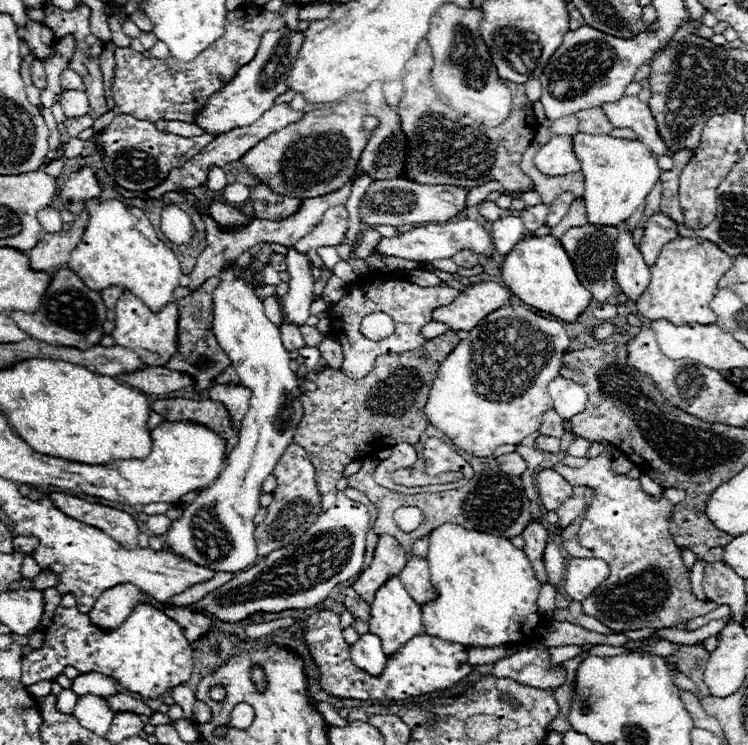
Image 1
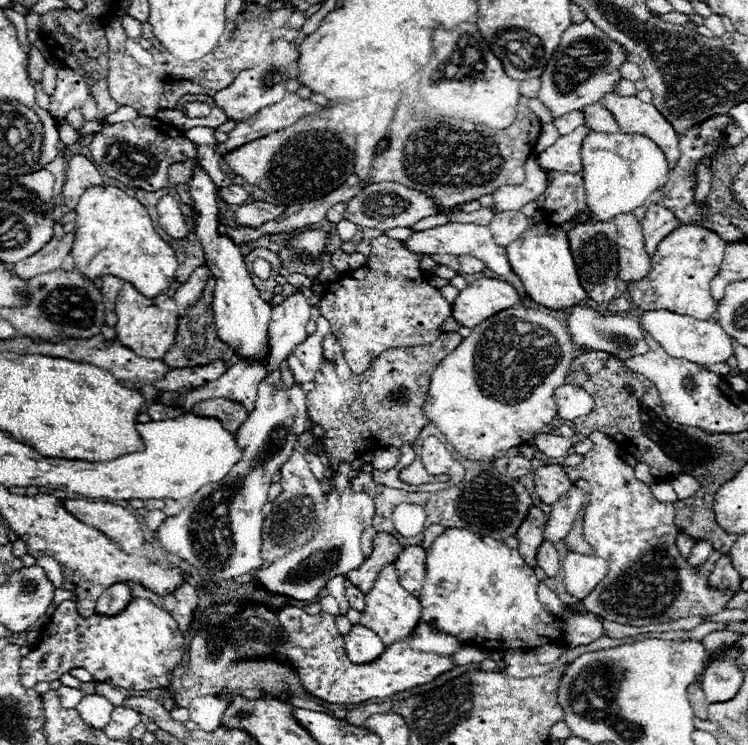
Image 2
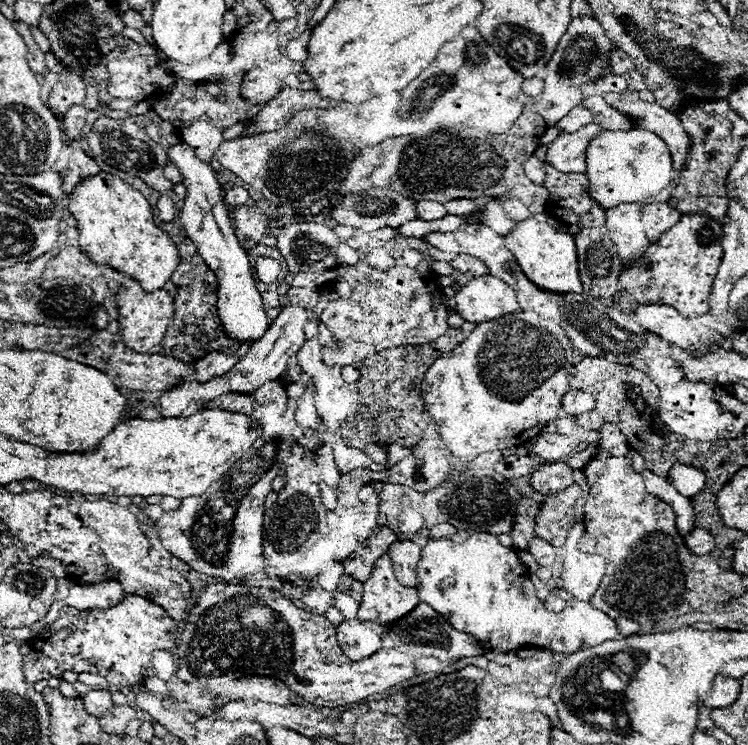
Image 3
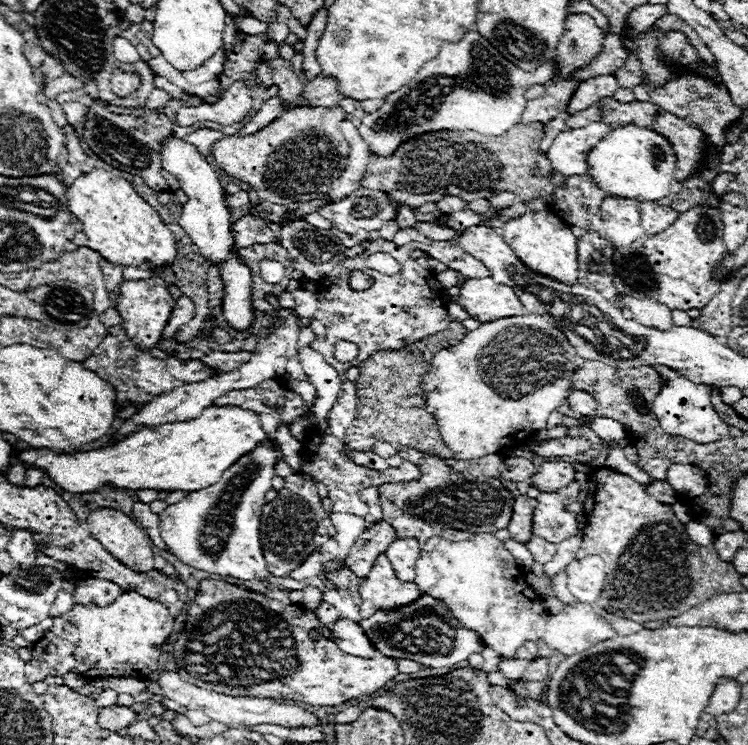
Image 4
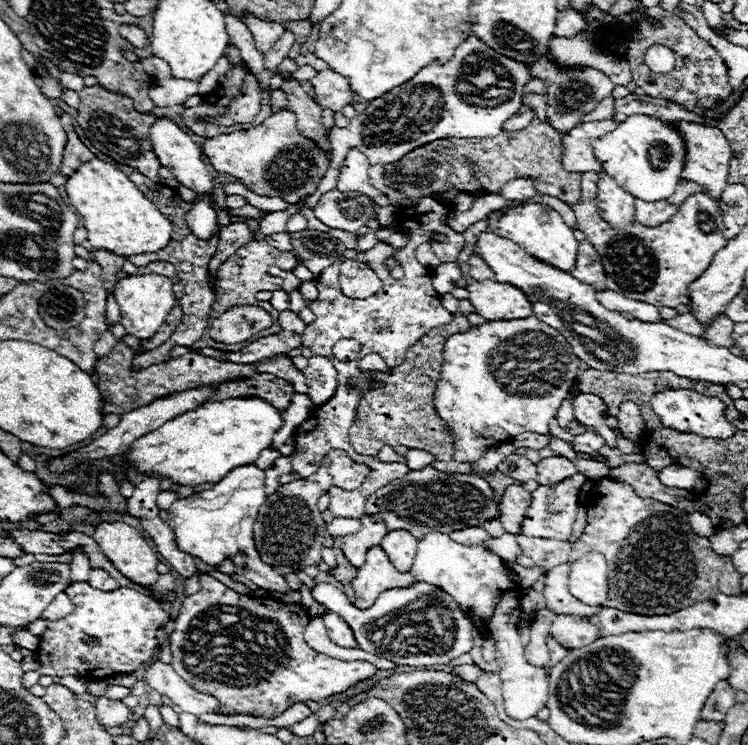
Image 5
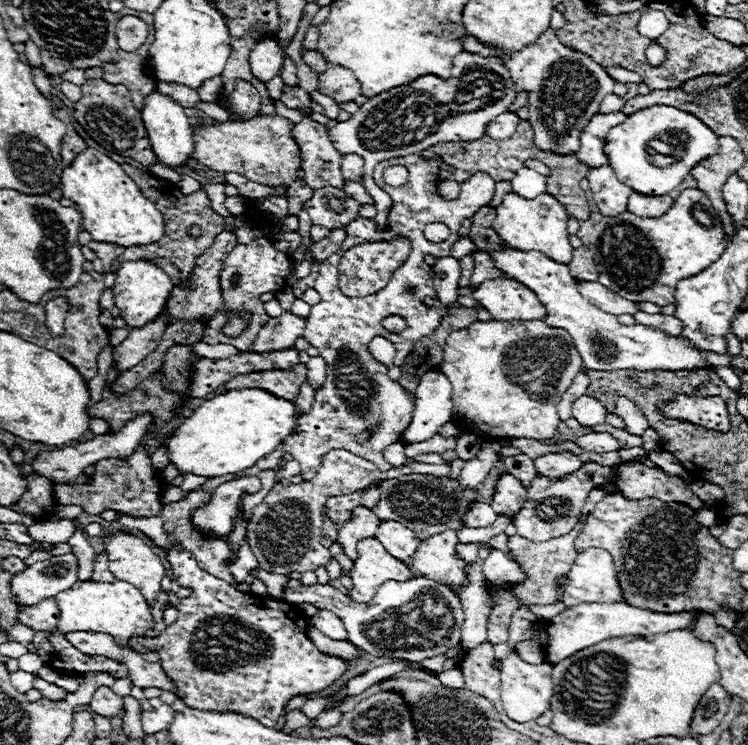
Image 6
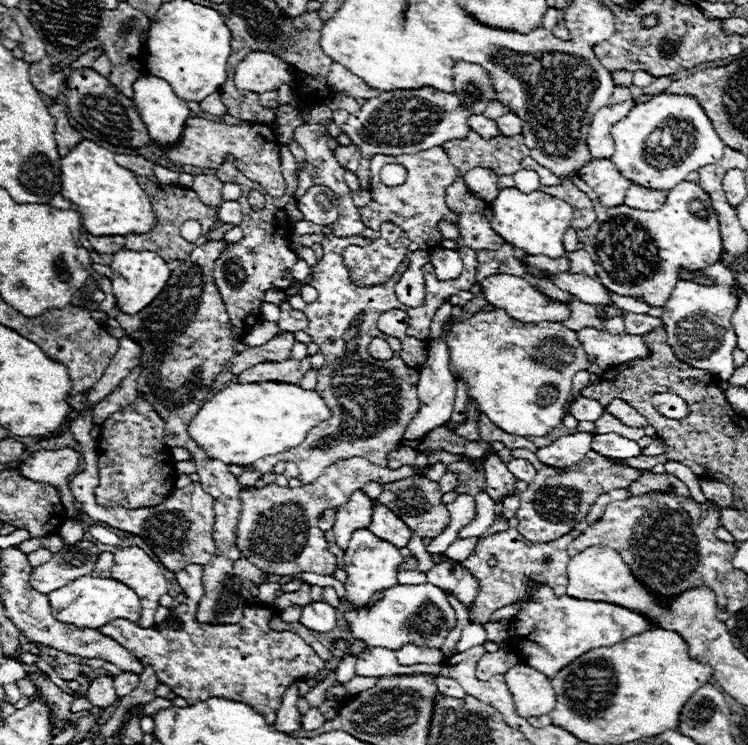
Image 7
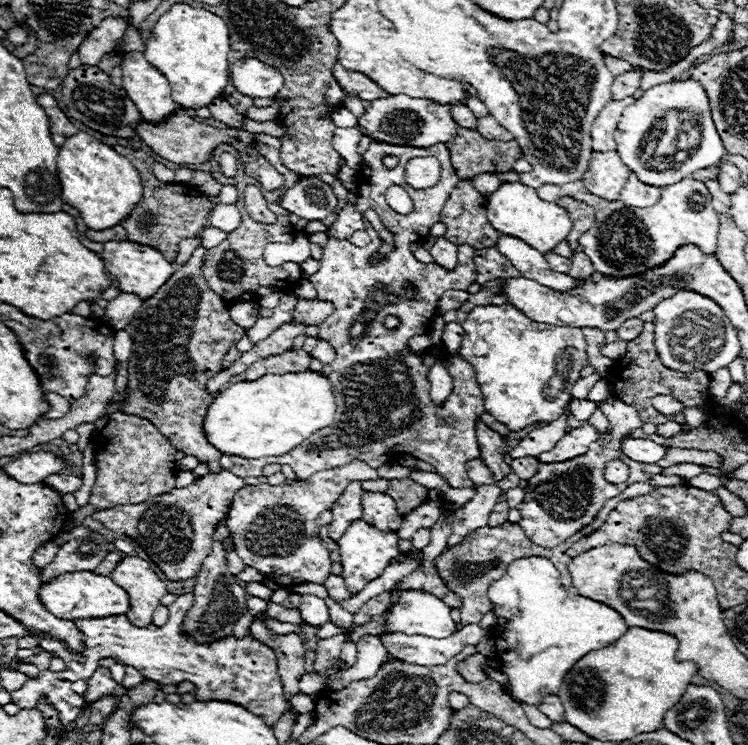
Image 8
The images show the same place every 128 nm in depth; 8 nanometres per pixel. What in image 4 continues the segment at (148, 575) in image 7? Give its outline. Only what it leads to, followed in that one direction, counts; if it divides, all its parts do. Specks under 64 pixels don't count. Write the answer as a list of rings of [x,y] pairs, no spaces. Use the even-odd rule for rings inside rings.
[[[100,508],[94,510],[86,520],[88,532],[122,564],[130,566],[136,572],[150,572],[154,570],[154,552],[150,548],[150,538],[142,528],[138,528],[126,514],[112,510],[112,508]]]

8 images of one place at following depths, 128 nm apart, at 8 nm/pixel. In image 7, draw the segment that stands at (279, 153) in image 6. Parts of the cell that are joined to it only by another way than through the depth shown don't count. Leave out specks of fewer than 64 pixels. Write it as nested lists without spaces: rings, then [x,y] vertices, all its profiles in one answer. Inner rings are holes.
[[[188,118],[184,124],[182,138],[176,146],[166,148],[164,154],[176,162],[176,164],[192,164],[198,168],[218,168],[226,154],[232,154],[236,158],[236,168],[250,180],[264,186],[264,190],[272,196],[276,192],[282,192],[284,178],[280,172],[280,156],[276,150],[276,136],[274,132],[264,124],[252,124],[244,122],[240,126],[230,124],[218,124],[204,118]]]

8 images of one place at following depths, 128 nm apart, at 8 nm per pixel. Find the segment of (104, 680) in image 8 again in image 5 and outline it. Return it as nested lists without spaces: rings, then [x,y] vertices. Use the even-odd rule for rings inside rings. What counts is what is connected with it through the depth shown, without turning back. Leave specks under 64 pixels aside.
[[[106,696],[96,698],[96,718],[100,718],[100,724],[106,728],[122,726],[130,718],[130,708],[124,706],[120,700],[108,700]]]

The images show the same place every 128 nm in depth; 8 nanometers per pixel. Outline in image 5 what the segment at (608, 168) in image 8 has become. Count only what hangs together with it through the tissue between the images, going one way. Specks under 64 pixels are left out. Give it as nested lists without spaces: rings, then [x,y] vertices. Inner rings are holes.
[[[604,172],[598,174],[598,214],[612,226],[628,226],[634,222],[634,198]]]

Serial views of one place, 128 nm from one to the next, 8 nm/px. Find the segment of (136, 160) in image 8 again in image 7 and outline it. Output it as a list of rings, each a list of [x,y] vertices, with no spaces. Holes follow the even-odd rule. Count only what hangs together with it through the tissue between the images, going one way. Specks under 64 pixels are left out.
[[[116,154],[116,162],[120,162],[120,166],[128,166],[128,170],[132,170],[136,174],[136,180],[140,182],[140,186],[144,186],[144,192],[148,194],[148,200],[152,202],[152,210],[156,214],[156,226],[146,232],[146,234],[128,234],[126,236],[126,248],[128,250],[152,250],[156,254],[160,254],[164,260],[184,260],[188,258],[188,254],[196,248],[202,246],[206,240],[196,240],[196,242],[188,242],[180,236],[180,226],[186,220],[198,220],[202,224],[202,236],[206,236],[212,228],[212,224],[216,222],[216,210],[212,206],[206,206],[204,202],[200,202],[200,198],[196,196],[194,190],[186,190],[180,186],[164,186],[158,184],[156,176],[154,176],[154,164],[142,156],[128,156],[128,154]]]

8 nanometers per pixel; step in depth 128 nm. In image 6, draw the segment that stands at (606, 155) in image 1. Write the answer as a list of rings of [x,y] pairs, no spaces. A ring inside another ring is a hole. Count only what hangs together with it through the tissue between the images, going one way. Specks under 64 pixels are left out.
[[[658,104],[658,106],[642,108],[634,114],[630,114],[626,122],[614,126],[608,132],[606,154],[608,154],[608,164],[614,168],[620,182],[626,182],[626,186],[630,186],[632,190],[636,190],[640,194],[656,196],[656,194],[668,194],[670,190],[674,190],[694,166],[698,166],[704,158],[718,154],[718,136],[708,126],[704,126],[704,122],[700,118],[696,118],[694,114],[678,110],[674,106]],[[666,134],[686,136],[684,156],[676,164],[670,164],[666,168],[658,168],[658,166],[650,164],[650,160],[648,160],[650,158],[648,142],[654,138],[666,136]]]

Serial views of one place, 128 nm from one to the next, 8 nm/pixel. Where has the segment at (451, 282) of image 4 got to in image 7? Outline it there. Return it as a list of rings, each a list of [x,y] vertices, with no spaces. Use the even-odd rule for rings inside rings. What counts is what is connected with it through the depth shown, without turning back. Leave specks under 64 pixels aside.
[[[440,246],[440,248],[434,248],[430,252],[430,258],[432,258],[430,262],[432,262],[434,270],[436,270],[436,276],[440,280],[454,280],[454,278],[458,278],[462,274],[464,264],[462,264],[462,258],[460,258],[460,254],[456,250]],[[448,300],[438,308],[432,326],[430,326],[430,336],[428,336],[428,358],[426,362],[420,366],[420,382],[418,382],[418,398],[420,398],[420,410],[416,414],[416,418],[410,422],[408,426],[408,434],[404,434],[404,446],[416,448],[420,444],[420,438],[428,432],[434,430],[438,426],[442,426],[444,422],[450,420],[452,412],[454,412],[454,392],[456,392],[456,380],[454,374],[448,370],[450,366],[450,354],[448,354],[448,346],[446,346],[446,332],[444,332],[444,324],[450,320],[450,310],[452,304],[448,304]]]

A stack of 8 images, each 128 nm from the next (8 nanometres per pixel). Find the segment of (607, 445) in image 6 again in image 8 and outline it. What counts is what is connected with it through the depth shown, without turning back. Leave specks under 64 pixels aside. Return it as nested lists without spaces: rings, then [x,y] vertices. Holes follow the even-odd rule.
[[[628,438],[622,444],[624,454],[628,454],[628,458],[636,460],[636,462],[644,462],[644,464],[656,464],[658,460],[662,460],[666,456],[666,446],[654,444],[652,440],[642,440],[642,438]]]

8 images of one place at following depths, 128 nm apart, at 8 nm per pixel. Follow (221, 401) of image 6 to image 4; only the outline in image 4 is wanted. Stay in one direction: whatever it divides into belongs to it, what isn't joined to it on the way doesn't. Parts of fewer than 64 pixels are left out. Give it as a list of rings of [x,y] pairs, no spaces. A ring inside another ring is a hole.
[[[208,406],[196,420],[172,422],[158,428],[140,428],[136,434],[124,438],[116,446],[104,446],[94,452],[78,452],[78,454],[54,454],[46,450],[22,450],[18,452],[18,460],[28,466],[38,466],[50,474],[50,478],[68,492],[94,492],[104,484],[112,484],[116,488],[152,488],[152,490],[202,490],[220,480],[222,472],[230,468],[240,456],[252,452],[260,442],[264,442],[266,434],[260,424],[260,416],[254,410],[244,410],[240,406]]]

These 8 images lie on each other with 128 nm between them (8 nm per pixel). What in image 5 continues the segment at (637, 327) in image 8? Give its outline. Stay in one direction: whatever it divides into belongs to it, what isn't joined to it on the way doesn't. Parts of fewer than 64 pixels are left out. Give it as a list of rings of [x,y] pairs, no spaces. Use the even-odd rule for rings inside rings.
[[[676,314],[674,318],[670,318],[670,320],[662,318],[660,322],[668,322],[668,326],[672,326],[676,330],[684,330],[686,334],[696,334],[696,336],[702,334],[702,326],[692,314]]]

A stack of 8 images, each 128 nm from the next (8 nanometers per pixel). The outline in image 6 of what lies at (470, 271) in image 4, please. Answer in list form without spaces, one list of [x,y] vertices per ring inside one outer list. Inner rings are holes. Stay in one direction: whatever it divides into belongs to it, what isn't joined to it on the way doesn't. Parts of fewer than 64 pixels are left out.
[[[474,252],[474,272],[470,278],[472,286],[478,286],[484,280],[492,280],[500,276],[504,276],[504,272],[494,266],[490,252]]]

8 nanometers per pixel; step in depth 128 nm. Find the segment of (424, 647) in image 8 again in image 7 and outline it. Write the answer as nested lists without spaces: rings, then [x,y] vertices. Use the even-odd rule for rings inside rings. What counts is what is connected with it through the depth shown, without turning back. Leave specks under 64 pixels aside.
[[[468,624],[454,648],[452,654],[460,654],[460,652],[466,652],[468,648],[472,646],[478,646],[478,644],[484,644],[486,642],[486,630],[482,624]],[[406,644],[400,650],[394,652],[398,662],[402,666],[412,666],[412,664],[442,664],[448,656],[442,650],[434,650],[428,646],[414,646]]]

